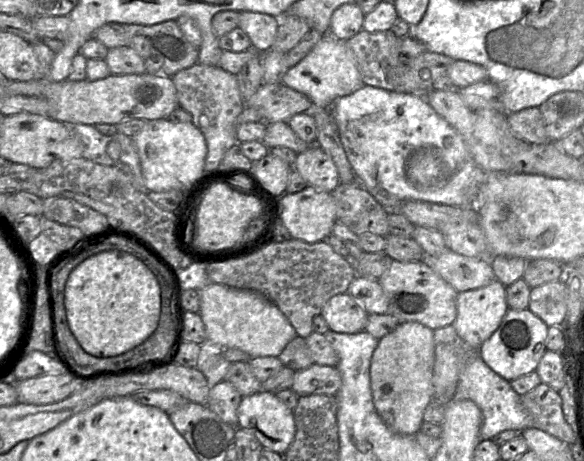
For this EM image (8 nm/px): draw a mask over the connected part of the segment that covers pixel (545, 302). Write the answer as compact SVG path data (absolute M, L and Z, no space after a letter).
M557 280L532 288L528 309L548 327L561 325L567 313L565 283Z

